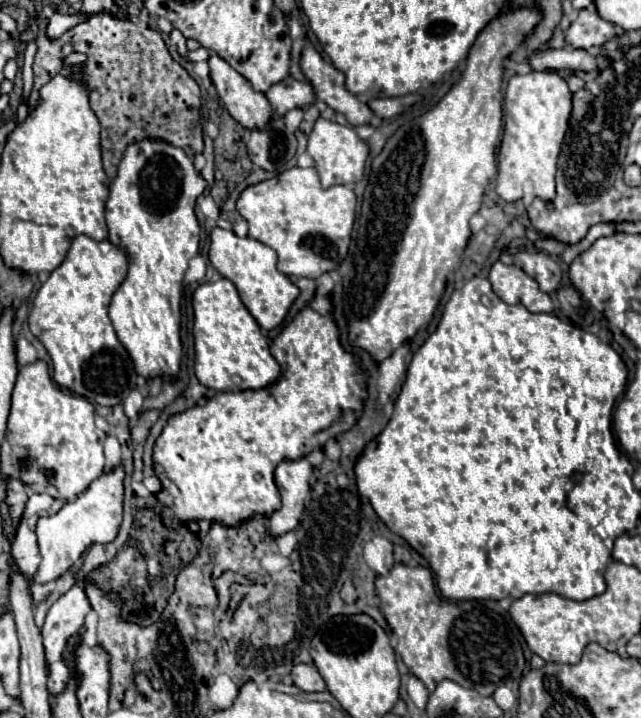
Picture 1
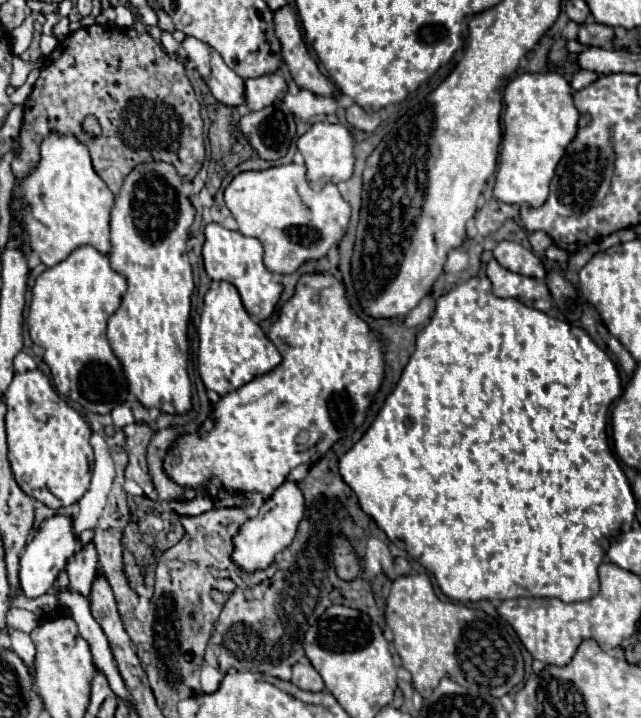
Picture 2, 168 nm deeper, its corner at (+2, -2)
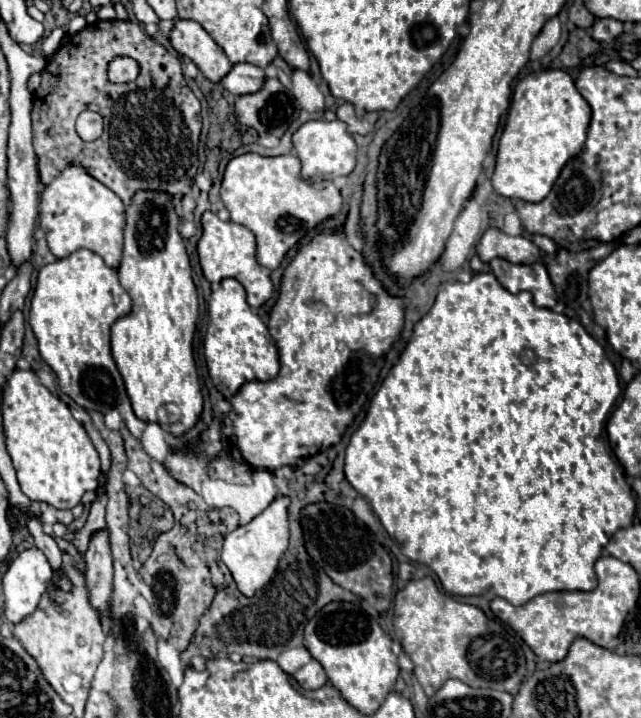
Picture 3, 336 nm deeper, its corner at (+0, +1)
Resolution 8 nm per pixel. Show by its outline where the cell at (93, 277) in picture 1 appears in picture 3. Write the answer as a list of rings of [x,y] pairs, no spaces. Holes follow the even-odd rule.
[[[79,249],[65,259],[57,259],[55,263],[43,265],[37,275],[37,287],[35,287],[35,293],[31,299],[29,323],[37,337],[41,357],[55,371],[61,391],[67,393],[77,405],[85,407],[87,411],[109,413],[111,409],[115,409],[123,401],[127,401],[125,383],[113,361],[111,341],[109,341],[111,325],[119,317],[123,317],[125,313],[131,311],[131,297],[127,295],[127,299],[125,299],[125,293],[127,291],[119,285],[117,271],[107,267],[105,261],[89,249]]]

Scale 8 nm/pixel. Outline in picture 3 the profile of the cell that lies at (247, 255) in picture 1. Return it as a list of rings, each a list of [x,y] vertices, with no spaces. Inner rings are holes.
[[[211,211],[203,213],[201,223],[203,223],[203,237],[199,239],[197,251],[199,251],[201,267],[203,267],[207,281],[215,283],[215,281],[221,281],[225,277],[237,279],[247,291],[247,303],[253,309],[259,309],[263,303],[267,303],[273,297],[273,283],[271,283],[269,273],[257,263],[255,235],[243,225],[237,225],[233,221],[221,221]]]

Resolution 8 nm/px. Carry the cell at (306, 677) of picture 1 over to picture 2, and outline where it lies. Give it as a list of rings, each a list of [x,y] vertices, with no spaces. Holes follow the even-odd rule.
[[[297,662],[293,666],[293,680],[291,680],[297,688],[301,690],[309,690],[309,692],[319,692],[325,688],[319,672],[309,664],[309,662]]]

